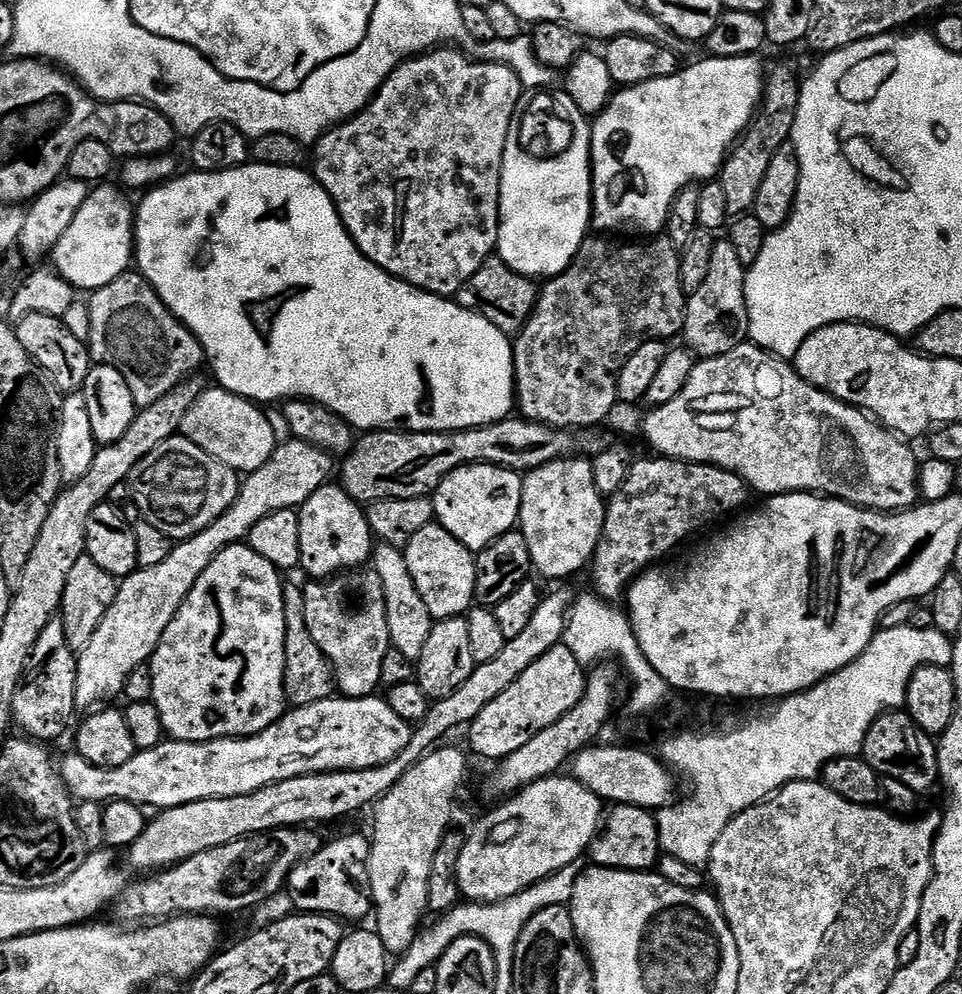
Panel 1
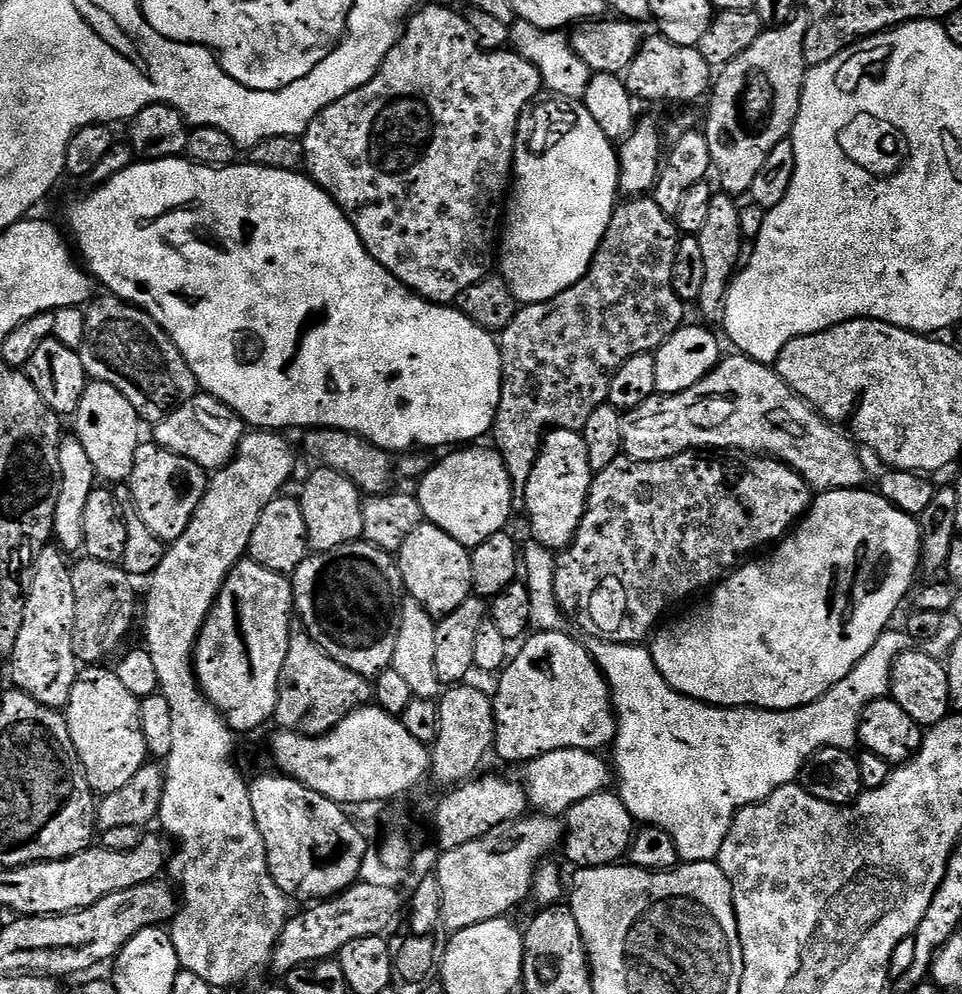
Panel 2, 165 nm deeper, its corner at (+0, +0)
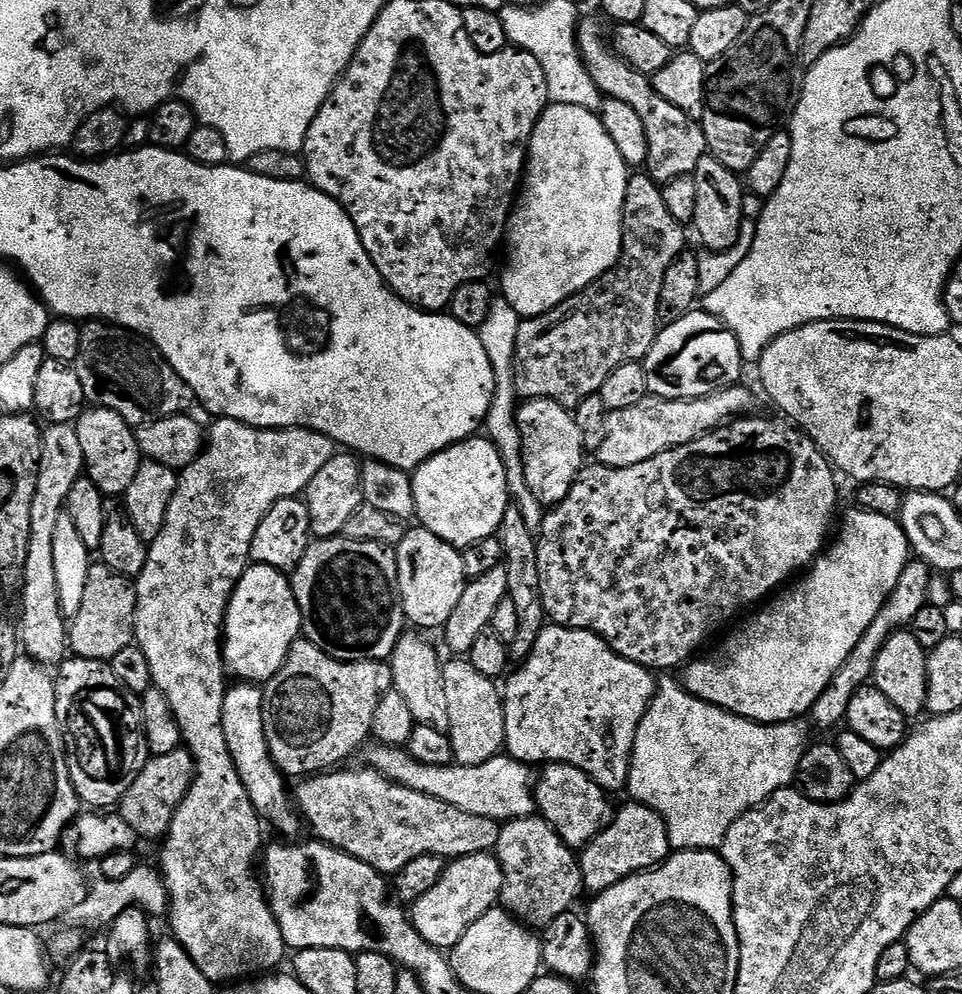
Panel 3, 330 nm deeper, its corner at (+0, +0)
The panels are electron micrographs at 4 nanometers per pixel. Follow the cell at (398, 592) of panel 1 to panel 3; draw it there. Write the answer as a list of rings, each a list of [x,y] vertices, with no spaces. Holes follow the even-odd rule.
[[[406,630],[398,638],[390,657],[392,670],[392,687],[410,706],[410,714],[414,714],[417,724],[434,726],[443,732],[450,726],[450,710],[446,710],[446,686],[442,659],[436,648],[427,640],[427,635],[416,630]]]

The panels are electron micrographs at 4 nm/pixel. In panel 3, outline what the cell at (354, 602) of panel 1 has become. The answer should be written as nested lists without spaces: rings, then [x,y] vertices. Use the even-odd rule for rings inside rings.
[[[346,535],[330,536],[327,538],[313,539],[309,544],[306,554],[302,554],[302,562],[291,573],[292,589],[294,598],[300,607],[300,613],[304,619],[302,629],[303,639],[310,641],[314,646],[318,646],[326,654],[330,654],[335,660],[382,660],[387,661],[392,655],[394,646],[398,638],[406,631],[406,617],[404,615],[404,605],[400,603],[400,587],[398,586],[398,566],[396,565],[395,551],[389,545],[378,542],[362,542],[361,540],[351,540]]]

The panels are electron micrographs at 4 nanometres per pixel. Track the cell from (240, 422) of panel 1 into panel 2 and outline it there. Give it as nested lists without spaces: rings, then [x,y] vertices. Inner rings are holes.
[[[197,394],[155,425],[154,432],[155,443],[166,450],[198,462],[198,466],[205,470],[215,470],[232,461],[238,446],[245,438],[246,425],[237,412],[230,410],[230,406],[215,400],[213,396]]]

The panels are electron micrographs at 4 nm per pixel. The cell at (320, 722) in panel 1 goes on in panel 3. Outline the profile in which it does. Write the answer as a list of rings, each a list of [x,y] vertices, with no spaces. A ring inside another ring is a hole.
[[[376,744],[369,747],[367,752],[367,767],[381,772],[386,779],[438,798],[450,806],[458,806],[458,810],[466,810],[466,814],[507,822],[521,820],[537,811],[533,769],[507,754],[495,756],[481,764],[453,762],[438,766],[425,764],[423,760],[413,758],[404,748],[391,748],[388,744]]]

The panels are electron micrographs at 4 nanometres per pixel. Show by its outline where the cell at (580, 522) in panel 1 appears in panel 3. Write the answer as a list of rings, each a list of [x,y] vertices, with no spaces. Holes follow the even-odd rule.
[[[525,400],[516,409],[516,425],[522,438],[526,486],[530,486],[530,490],[534,490],[534,498],[538,498],[538,502],[542,502],[545,506],[555,506],[562,503],[570,494],[578,474],[586,467],[584,439],[582,438],[582,430],[578,430],[575,415],[553,400]]]

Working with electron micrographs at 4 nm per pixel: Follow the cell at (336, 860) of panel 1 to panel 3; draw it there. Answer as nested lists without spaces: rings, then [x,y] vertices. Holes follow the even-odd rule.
[[[236,682],[225,691],[222,702],[222,734],[226,734],[226,746],[234,766],[246,786],[248,797],[257,812],[281,832],[281,837],[292,838],[302,828],[302,817],[290,803],[289,781],[270,754],[266,738],[266,718],[264,717],[264,688],[258,684]],[[288,783],[288,784],[287,784]],[[289,804],[289,805],[288,805]]]

